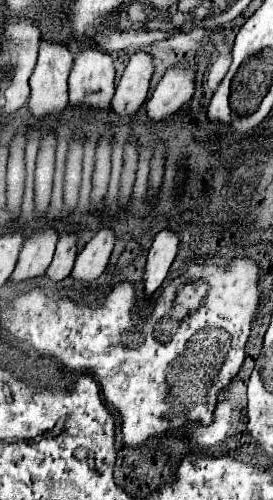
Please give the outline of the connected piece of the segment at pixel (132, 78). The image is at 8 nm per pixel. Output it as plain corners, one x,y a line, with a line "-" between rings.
138,51
132,55
112,99
112,109
116,115
130,117
142,107
150,89
152,71
154,71
154,65
148,53

